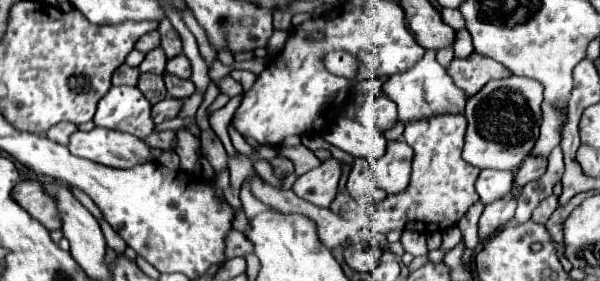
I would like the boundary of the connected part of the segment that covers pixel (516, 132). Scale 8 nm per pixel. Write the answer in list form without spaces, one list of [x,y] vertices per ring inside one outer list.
[[[509,76],[487,82],[487,86],[483,86],[477,94],[473,94],[465,106],[465,118],[469,122],[463,148],[465,162],[481,170],[517,168],[529,156],[539,138],[539,126],[543,118],[541,102],[543,102],[543,86],[529,78]]]

